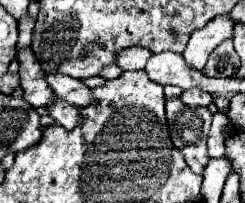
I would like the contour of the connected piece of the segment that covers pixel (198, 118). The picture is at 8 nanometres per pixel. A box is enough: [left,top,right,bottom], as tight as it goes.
[166,100,212,174]

